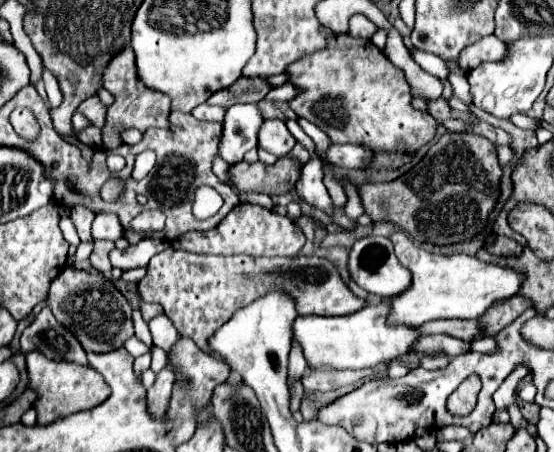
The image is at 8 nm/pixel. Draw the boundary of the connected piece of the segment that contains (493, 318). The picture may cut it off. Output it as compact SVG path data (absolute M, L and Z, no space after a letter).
M512 297L506 303L498 305L498 307L490 307L480 319L476 319L480 323L480 331L484 331L484 335L496 335L498 331L502 331L508 323L512 323L512 319L516 319L520 313L524 313L526 309L530 309L532 303L528 303L522 297Z

